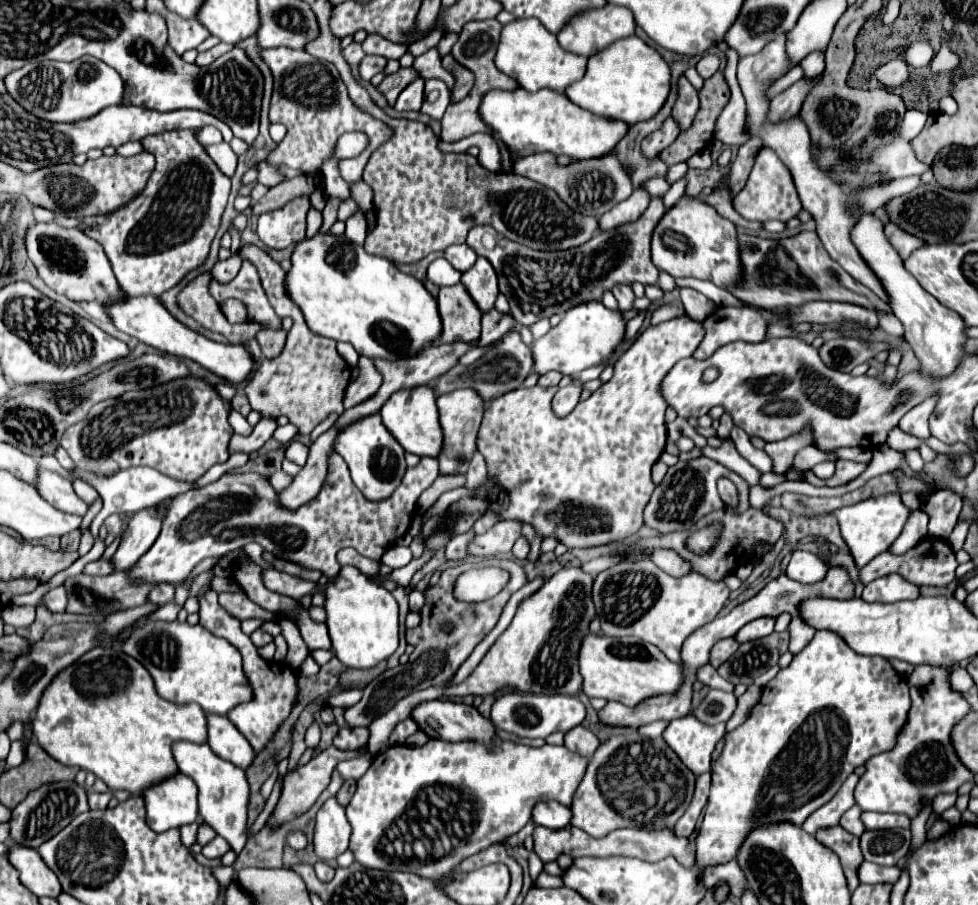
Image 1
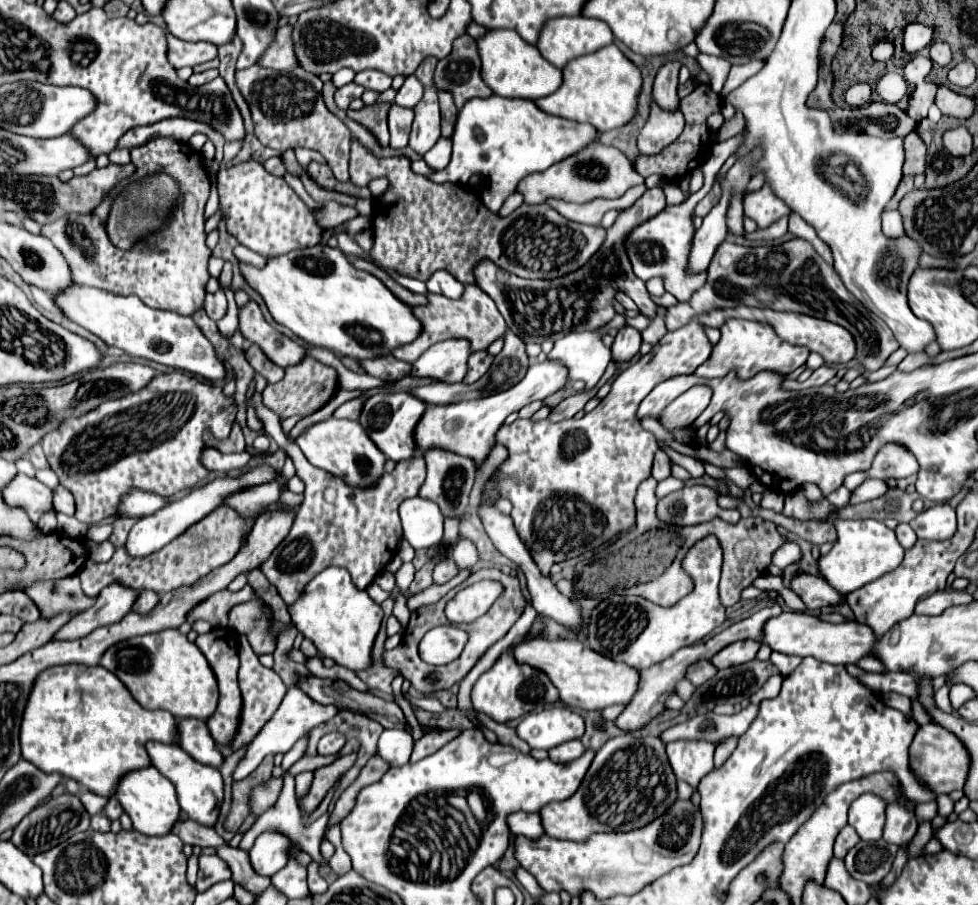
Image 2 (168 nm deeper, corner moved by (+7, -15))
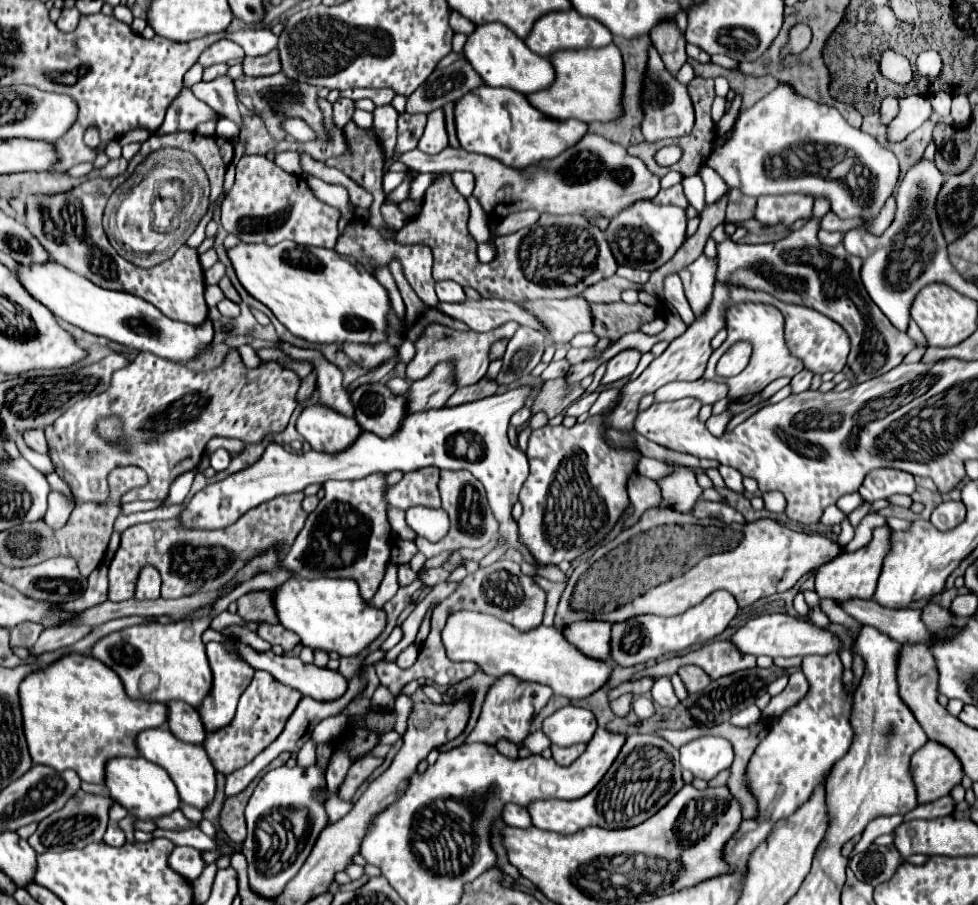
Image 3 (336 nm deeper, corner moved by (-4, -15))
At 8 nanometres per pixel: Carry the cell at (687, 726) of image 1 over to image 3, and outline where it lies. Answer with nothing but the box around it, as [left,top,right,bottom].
[680,737,734,781]

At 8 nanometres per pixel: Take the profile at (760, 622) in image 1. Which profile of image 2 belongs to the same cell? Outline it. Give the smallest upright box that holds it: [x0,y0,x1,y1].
[709,639,759,669]

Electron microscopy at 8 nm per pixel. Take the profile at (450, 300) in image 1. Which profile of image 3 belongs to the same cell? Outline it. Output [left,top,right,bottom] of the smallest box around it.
[408,363,458,411]

